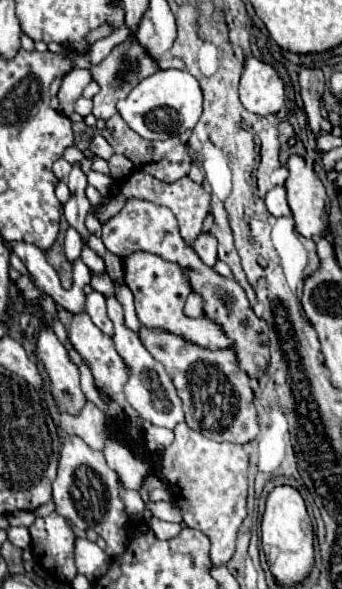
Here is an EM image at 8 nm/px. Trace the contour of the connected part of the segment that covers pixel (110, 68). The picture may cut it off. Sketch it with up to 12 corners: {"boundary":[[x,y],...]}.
{"boundary":[[139,42],[117,44],[91,68],[101,92],[93,116],[109,120],[117,102],[159,70]]}

